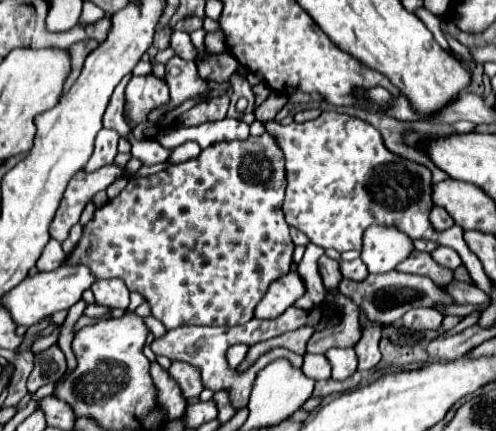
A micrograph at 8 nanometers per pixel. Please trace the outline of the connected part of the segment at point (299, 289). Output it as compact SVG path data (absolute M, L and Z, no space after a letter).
M289 271L285 277L273 281L273 285L269 285L267 293L257 303L257 307L253 311L253 317L275 319L287 307L291 307L303 293L305 293L305 285L303 285L301 277L295 271Z

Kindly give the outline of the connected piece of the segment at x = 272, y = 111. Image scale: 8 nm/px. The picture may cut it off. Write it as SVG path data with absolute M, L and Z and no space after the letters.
M272 91L268 98L255 110L255 120L261 122L274 120L287 101L287 95Z

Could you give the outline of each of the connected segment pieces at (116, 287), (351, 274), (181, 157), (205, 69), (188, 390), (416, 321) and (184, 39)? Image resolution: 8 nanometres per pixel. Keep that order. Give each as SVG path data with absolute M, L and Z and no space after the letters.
M99 279L91 291L95 295L97 305L105 305L111 309L127 309L129 305L129 289L121 279L113 279L113 281Z
M361 259L355 261L341 261L341 273L345 279L353 279L353 281L361 281L367 277L367 267Z
M189 141L189 143L183 143L183 145L179 145L179 147L175 147L173 149L173 153L171 153L171 163L181 163L181 161L189 161L189 159L193 159L193 157L197 157L199 155L199 151L201 151L201 147L195 143L195 141Z
M225 51L223 55L205 57L205 61L199 63L199 73L207 81L223 83L223 81L229 81L229 77L235 73L237 65L239 65L237 59L229 51Z
M175 361L169 369L169 375L177 381L177 385L179 385L185 399L199 397L199 393L203 391L201 375L197 373L197 369L193 369L191 365L185 365L183 361Z
M421 307L421 309L411 309L409 313L405 313L405 317L401 321L407 329L425 331L425 329L439 329L443 315L437 309Z
M173 31L171 35L171 49L181 57L181 59L195 59L197 57L197 49L191 43L189 33L185 31Z

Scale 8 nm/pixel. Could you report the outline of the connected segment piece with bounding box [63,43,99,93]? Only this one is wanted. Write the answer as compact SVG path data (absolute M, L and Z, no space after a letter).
M77 43L77 45L71 45L71 47L67 49L69 55L71 55L71 73L69 73L69 77L65 79L65 83L63 83L63 93L69 91L69 87L71 87L71 85L75 83L75 79L79 77L87 53L91 53L91 51L97 49L97 47L99 47L99 43Z

